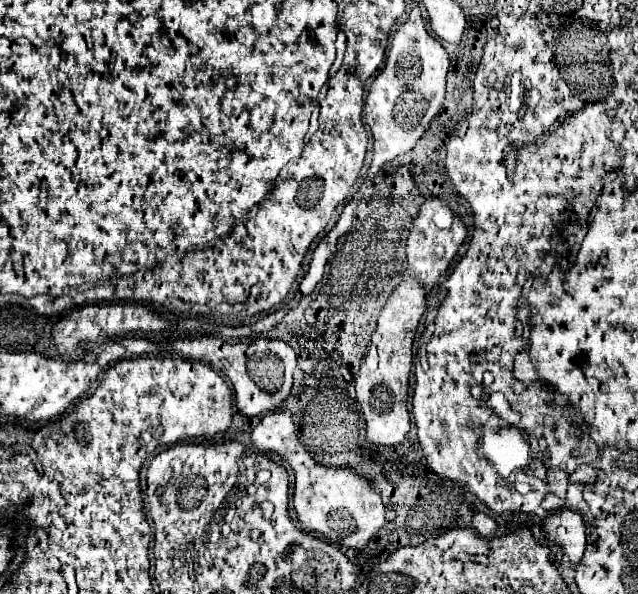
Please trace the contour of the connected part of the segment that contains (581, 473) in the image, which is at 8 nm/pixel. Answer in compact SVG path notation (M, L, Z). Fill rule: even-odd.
M582 464L571 475L571 483L568 485L575 485L576 491L581 491L577 485L591 484L596 481L596 472L592 465Z

